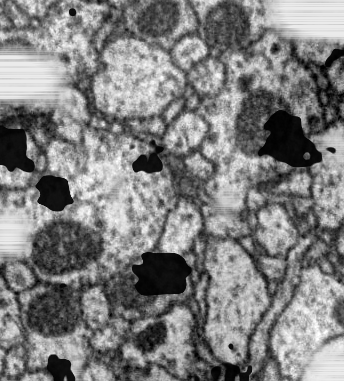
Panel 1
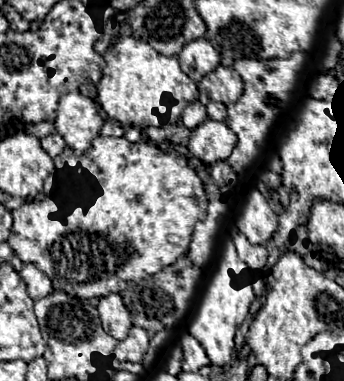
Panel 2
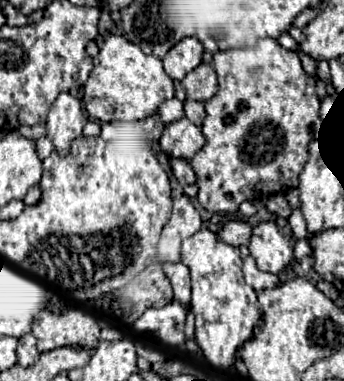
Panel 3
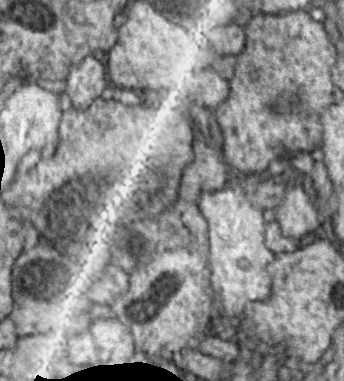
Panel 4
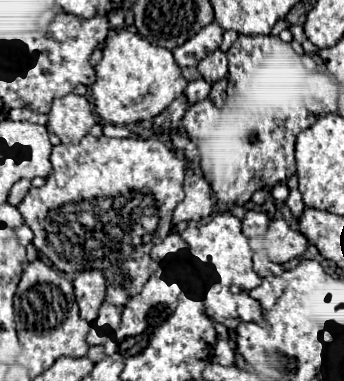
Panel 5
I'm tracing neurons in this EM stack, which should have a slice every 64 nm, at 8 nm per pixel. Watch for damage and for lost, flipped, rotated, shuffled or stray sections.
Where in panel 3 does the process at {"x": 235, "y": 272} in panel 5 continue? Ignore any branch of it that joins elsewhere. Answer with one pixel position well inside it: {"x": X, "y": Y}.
{"x": 227, "y": 308}

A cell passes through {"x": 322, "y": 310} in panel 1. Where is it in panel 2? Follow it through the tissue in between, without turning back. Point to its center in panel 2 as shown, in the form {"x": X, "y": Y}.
{"x": 302, "y": 301}

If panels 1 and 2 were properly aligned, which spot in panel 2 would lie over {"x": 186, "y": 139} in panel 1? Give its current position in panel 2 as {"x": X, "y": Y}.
{"x": 212, "y": 151}

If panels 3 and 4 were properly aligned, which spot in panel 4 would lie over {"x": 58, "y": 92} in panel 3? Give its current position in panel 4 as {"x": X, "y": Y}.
{"x": 83, "y": 55}

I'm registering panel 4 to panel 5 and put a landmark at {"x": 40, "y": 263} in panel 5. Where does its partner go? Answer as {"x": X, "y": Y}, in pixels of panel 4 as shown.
{"x": 41, "y": 243}

